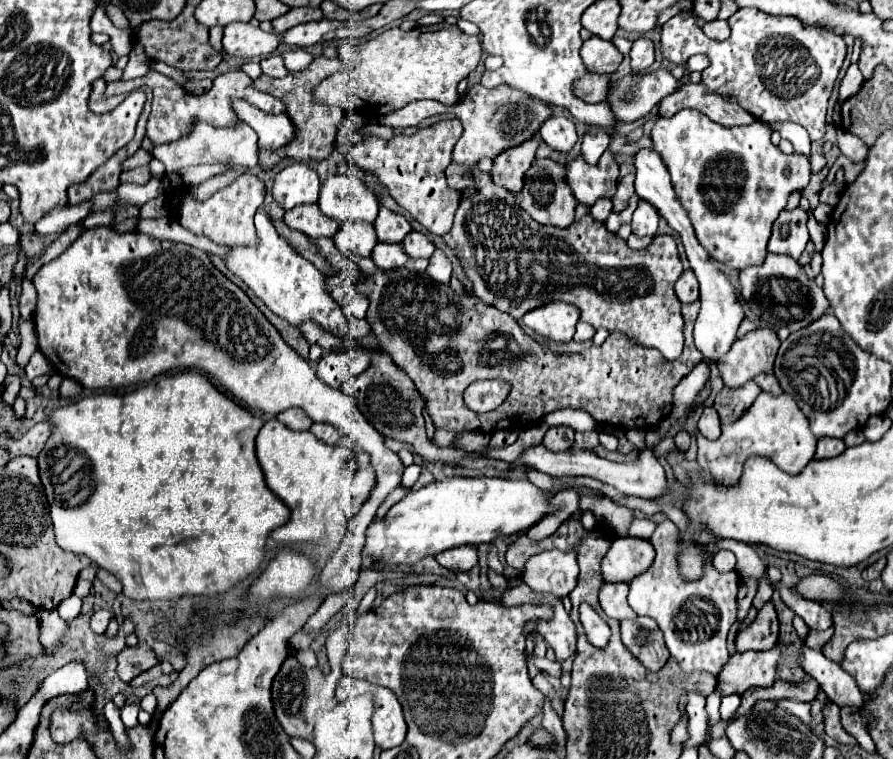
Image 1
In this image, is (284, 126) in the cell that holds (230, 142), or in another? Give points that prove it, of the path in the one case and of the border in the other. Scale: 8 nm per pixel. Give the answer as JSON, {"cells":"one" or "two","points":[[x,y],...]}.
{"cells":"two","points":[[243,124],[249,125],[253,129],[253,132],[257,133],[257,144],[259,150]]}

